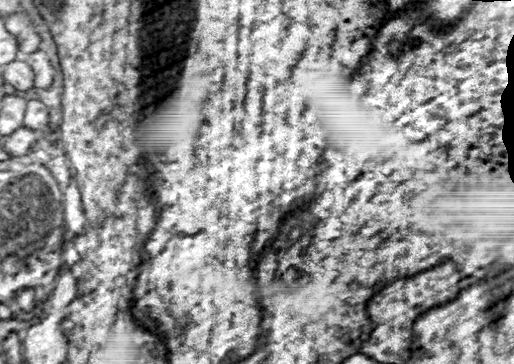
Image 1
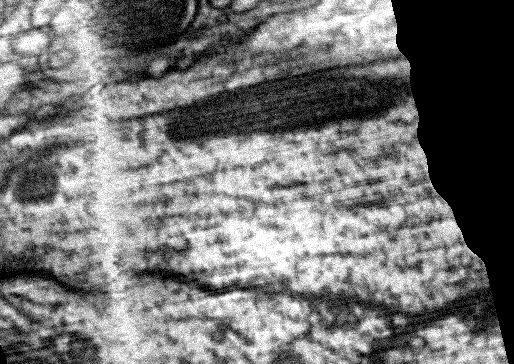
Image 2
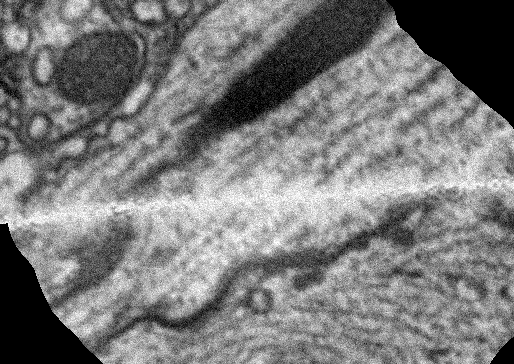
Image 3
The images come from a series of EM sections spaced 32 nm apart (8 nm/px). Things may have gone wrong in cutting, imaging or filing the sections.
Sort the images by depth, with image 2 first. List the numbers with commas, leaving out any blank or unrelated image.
2, 3, 1

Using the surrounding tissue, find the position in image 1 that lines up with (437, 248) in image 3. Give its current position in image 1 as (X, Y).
(381, 114)

